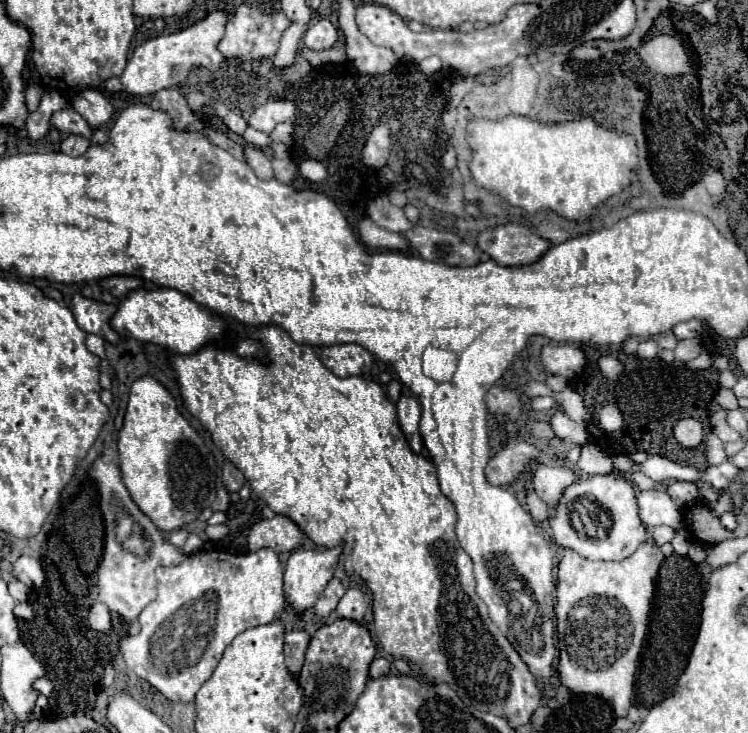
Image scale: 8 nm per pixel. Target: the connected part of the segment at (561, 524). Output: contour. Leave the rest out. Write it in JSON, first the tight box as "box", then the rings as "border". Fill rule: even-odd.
{"box":[550,473,646,561],"border":[[[618,473],[592,475],[570,485],[550,519],[552,537],[560,547],[570,547],[586,559],[620,561],[636,551],[640,543],[646,541],[646,525],[638,517],[636,491],[634,485]]]}

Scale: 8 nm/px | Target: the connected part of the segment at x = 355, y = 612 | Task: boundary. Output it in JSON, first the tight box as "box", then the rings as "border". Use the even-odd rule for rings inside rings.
{"box":[336,587,368,621],"border":[[[350,587],[336,607],[336,617],[362,621],[368,609],[368,597],[362,587]]]}

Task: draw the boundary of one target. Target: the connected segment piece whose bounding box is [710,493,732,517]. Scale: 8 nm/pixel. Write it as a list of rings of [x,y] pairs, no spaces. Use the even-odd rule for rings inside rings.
[[[724,493],[714,505],[710,505],[710,509],[720,517],[724,511],[730,511],[730,507],[732,507],[732,497],[728,495],[728,493]]]

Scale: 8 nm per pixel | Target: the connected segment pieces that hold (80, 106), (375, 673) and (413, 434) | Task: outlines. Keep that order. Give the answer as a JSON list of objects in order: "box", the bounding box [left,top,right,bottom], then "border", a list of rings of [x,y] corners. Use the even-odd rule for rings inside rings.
[{"box":[72,91,114,129],"border":[[[80,91],[78,97],[74,97],[72,105],[92,129],[104,125],[114,113],[110,99],[104,97],[100,91]]]},{"box":[370,657,390,677],"border":[[[376,657],[372,663],[370,663],[370,675],[372,677],[380,677],[380,675],[386,675],[390,671],[390,661],[386,657]]]},{"box":[396,395,422,453],"border":[[[402,395],[396,403],[398,407],[398,423],[406,435],[406,441],[414,453],[422,451],[422,437],[420,437],[420,405],[414,397]]]}]

